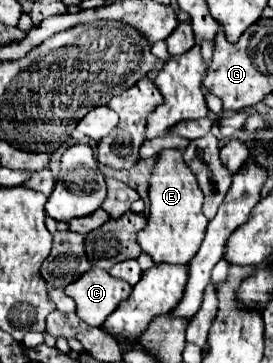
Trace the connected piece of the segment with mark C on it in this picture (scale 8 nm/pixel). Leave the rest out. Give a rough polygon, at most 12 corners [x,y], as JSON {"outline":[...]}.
{"outline":[[90,268],[64,290],[98,328],[132,286]]}

